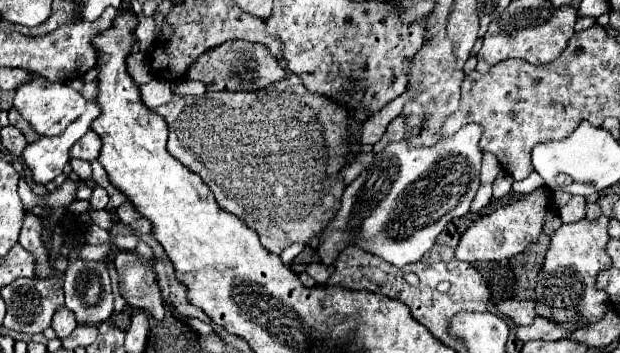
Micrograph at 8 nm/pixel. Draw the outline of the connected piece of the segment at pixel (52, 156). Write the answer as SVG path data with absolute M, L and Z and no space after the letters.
M89 100L87 110L73 124L69 124L69 128L65 128L63 134L55 138L39 138L25 146L23 158L31 168L35 182L47 184L63 172L65 164L71 158L69 150L79 138L83 138L89 132L91 122L99 118L99 114L101 114L101 108L97 106L97 102Z

